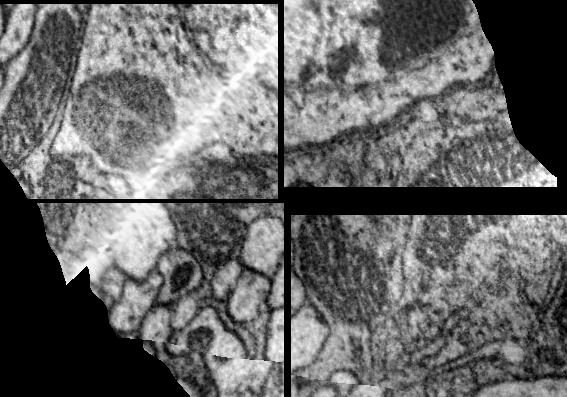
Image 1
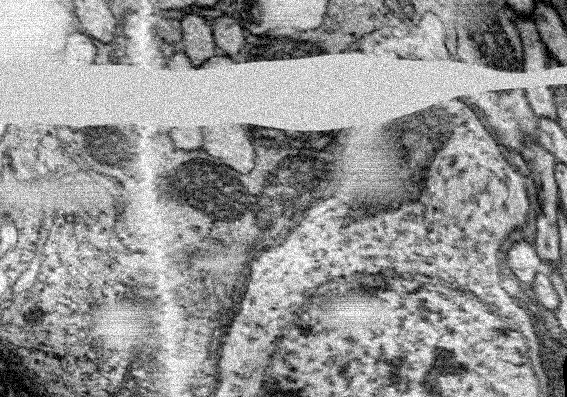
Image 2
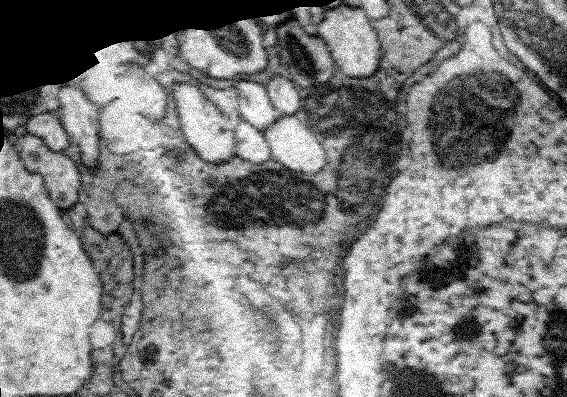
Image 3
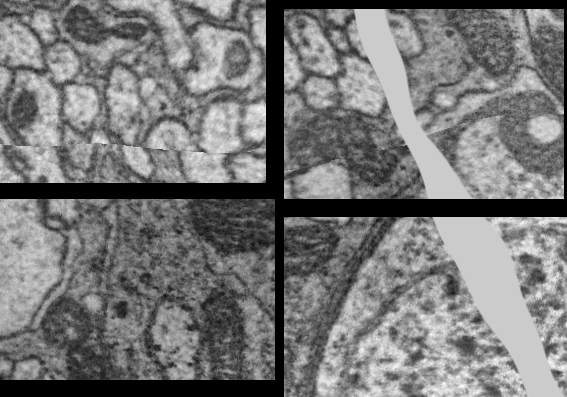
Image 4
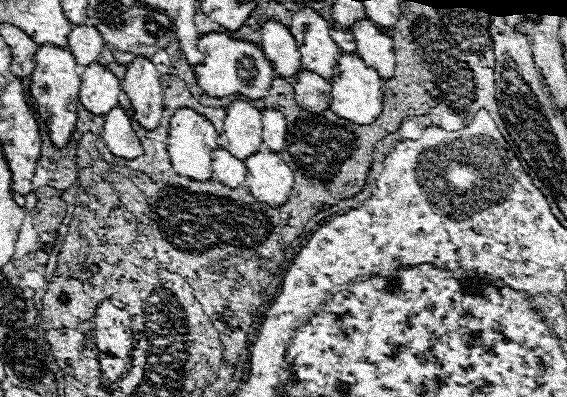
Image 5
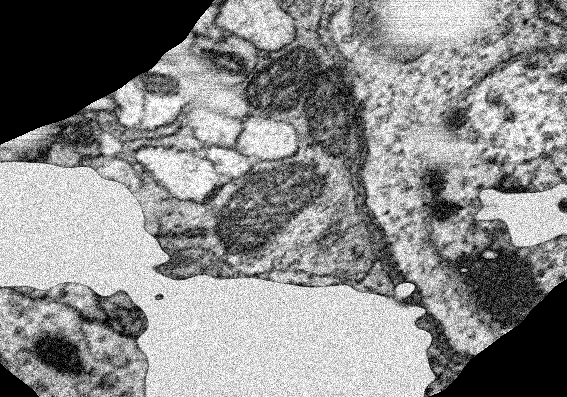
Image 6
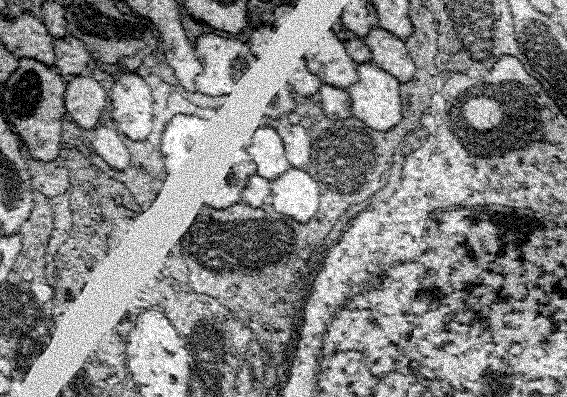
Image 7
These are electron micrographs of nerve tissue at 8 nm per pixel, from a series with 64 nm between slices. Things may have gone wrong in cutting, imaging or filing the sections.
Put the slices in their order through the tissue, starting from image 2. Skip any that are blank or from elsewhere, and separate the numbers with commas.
2, 3, 6, 1, 5, 4, 7

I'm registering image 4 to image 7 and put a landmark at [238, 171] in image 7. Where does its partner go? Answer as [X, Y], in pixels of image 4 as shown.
[228, 161]

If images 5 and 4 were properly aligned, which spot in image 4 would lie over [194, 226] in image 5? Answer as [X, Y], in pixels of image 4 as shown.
[236, 220]

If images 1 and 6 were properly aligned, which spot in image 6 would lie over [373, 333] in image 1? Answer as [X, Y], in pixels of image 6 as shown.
[207, 253]

